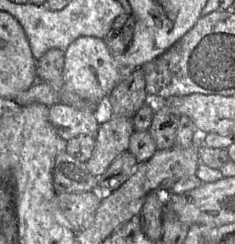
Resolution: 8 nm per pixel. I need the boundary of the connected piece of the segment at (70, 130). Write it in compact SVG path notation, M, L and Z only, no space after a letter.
M64 103L50 106L49 120L66 141L80 135L95 138L100 128L94 109L78 108Z

